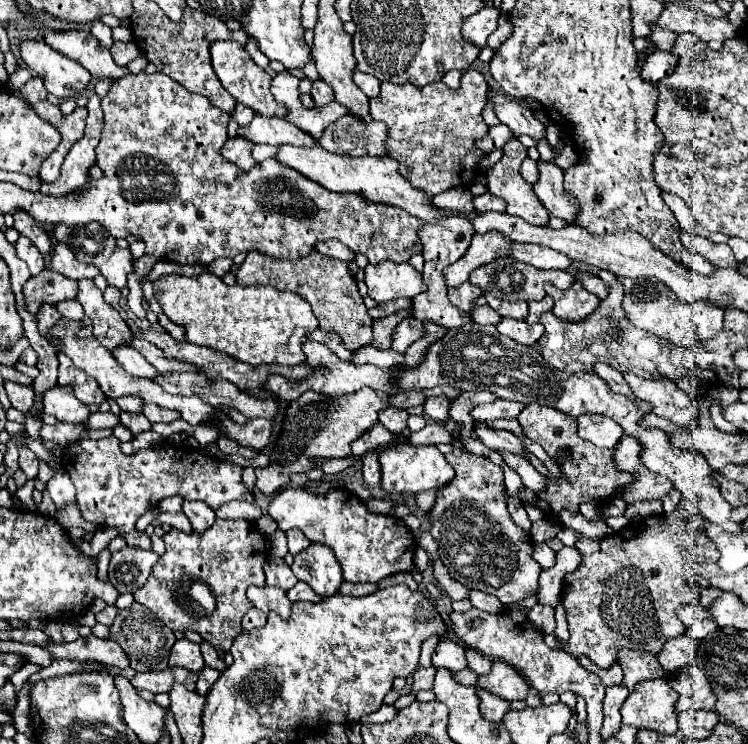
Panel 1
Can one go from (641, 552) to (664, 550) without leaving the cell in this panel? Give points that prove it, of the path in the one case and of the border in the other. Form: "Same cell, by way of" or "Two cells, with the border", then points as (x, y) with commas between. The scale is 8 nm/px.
Same cell, by way of (652, 548)

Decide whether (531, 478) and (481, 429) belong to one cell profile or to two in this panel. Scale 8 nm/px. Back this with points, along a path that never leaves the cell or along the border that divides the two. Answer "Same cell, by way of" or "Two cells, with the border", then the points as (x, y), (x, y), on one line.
Two cells, with the border (497, 450), (507, 451), (510, 453), (525, 456)

